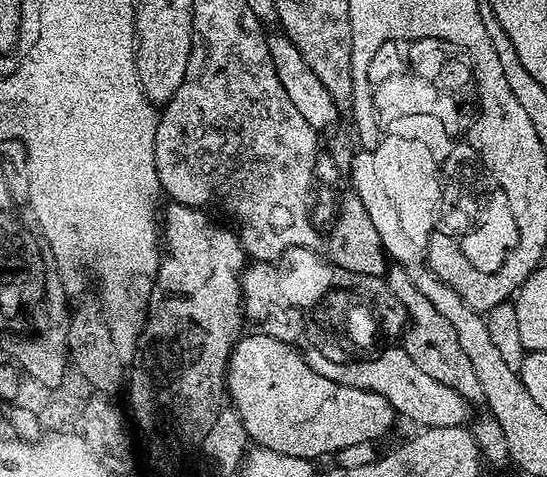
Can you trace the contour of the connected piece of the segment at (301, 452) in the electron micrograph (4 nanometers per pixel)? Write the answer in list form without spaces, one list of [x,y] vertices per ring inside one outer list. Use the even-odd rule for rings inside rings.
[[[260,332],[248,334],[237,339],[229,357],[227,398],[242,418],[250,439],[258,447],[285,456],[316,460],[315,458],[333,454],[336,450],[349,450],[352,446],[373,442],[392,428],[395,411],[383,396],[329,380],[327,376],[319,376],[319,372],[309,366],[306,355],[296,350],[296,345]]]

